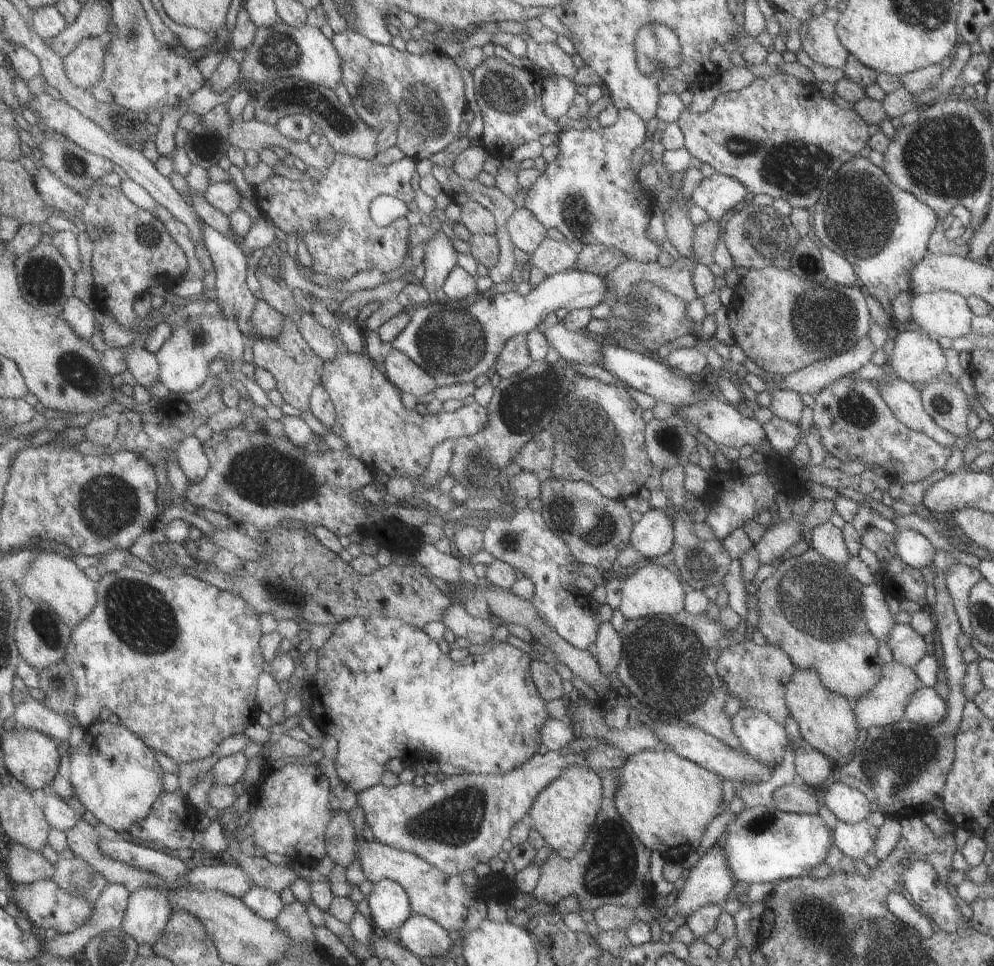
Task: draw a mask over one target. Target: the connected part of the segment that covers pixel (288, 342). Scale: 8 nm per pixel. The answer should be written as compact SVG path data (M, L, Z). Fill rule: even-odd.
M287 317L284 330L279 337L260 338L252 348L255 366L262 367L273 374L285 402L302 411L310 410L312 395L323 382L326 362L310 346L298 323L292 317Z

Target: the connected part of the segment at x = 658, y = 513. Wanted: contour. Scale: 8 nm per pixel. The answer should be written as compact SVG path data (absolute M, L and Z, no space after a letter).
M650 509L645 512L630 533L630 544L643 558L653 558L668 553L673 545L675 530L668 509Z

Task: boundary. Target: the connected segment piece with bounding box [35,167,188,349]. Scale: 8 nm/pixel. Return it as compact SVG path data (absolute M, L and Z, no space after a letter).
M48 167L39 168L35 179L42 198L55 208L57 214L73 217L88 230L99 225L107 225L111 229L109 238L94 239L92 266L97 291L96 303L100 310L110 312L122 328L139 327L142 334L132 344L146 348L151 332L167 319L156 308L145 318L140 318L134 310L138 298L142 298L154 282L160 281L167 288L174 286L188 270L188 256L170 235L170 225L134 204L121 187L105 186L98 182L86 194L72 188Z

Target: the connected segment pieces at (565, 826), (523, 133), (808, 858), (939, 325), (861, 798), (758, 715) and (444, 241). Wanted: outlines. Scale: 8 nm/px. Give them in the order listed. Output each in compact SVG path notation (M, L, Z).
M570 765L554 779L536 797L530 807L526 822L529 828L534 827L546 841L566 860L571 859L586 842L588 833L595 823L603 801L603 784L597 770L587 769L580 765Z
M494 55L485 57L479 66L471 70L471 74L484 126L480 145L490 148L492 157L508 158L522 144L539 139L546 132L559 134L562 131L559 122L543 111L541 94L545 82L534 70L518 68Z
M768 804L746 807L740 814L737 814L736 820L730 823L726 832L718 838L714 845L718 845L719 851L723 852L727 860L727 867L730 867L731 875L735 880L735 885L737 882L746 882L750 886L755 882L774 883L782 879L808 875L812 868L826 860L833 843L832 833L818 813L785 813L772 804Z
M937 289L927 293L920 293L919 295L914 294L910 308L912 320L920 326L920 331L935 341L943 336L948 336L951 339L963 337L972 330L970 322L972 322L975 314L970 310L967 298L954 291Z
M829 781L820 797L822 805L828 806L838 821L854 824L866 819L871 812L870 800L859 784L853 788L840 781Z
M742 706L730 720L734 734L746 753L770 767L782 762L789 745L783 724L772 720L761 710Z
M440 230L427 244L427 257L425 258L426 274L423 285L434 295L446 284L448 278L458 266L460 252L454 246L448 232Z

